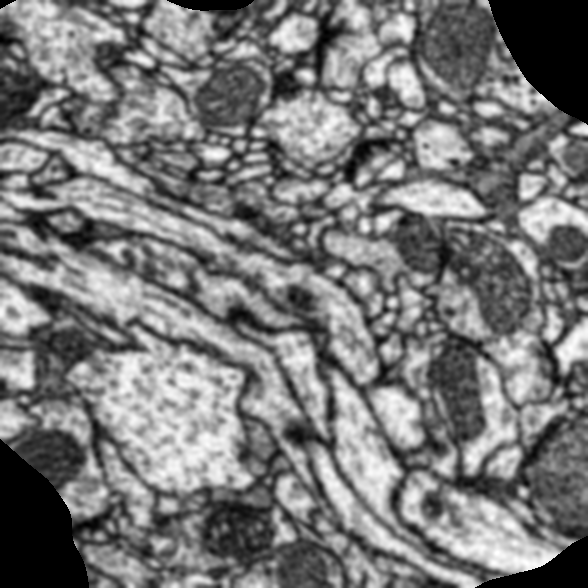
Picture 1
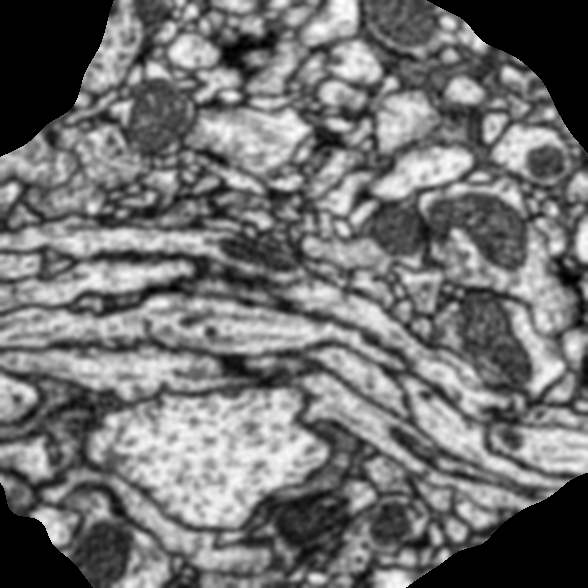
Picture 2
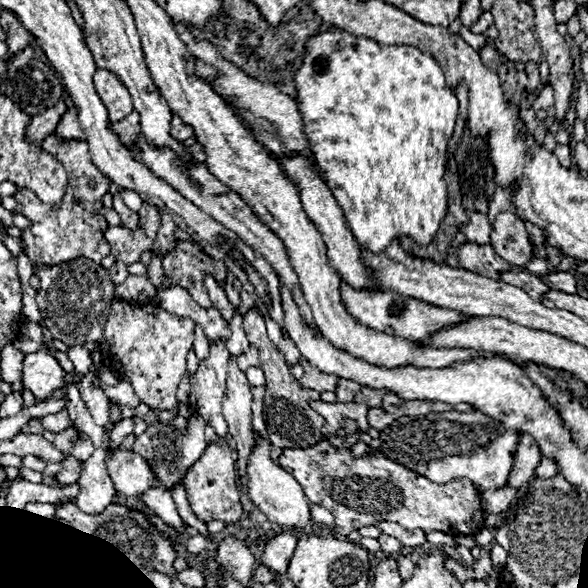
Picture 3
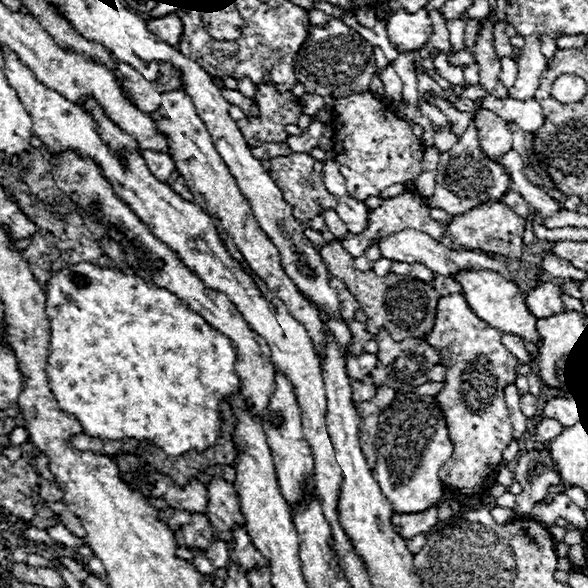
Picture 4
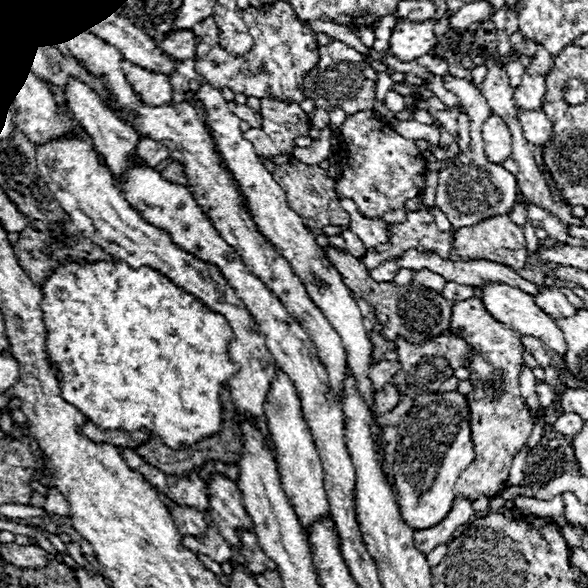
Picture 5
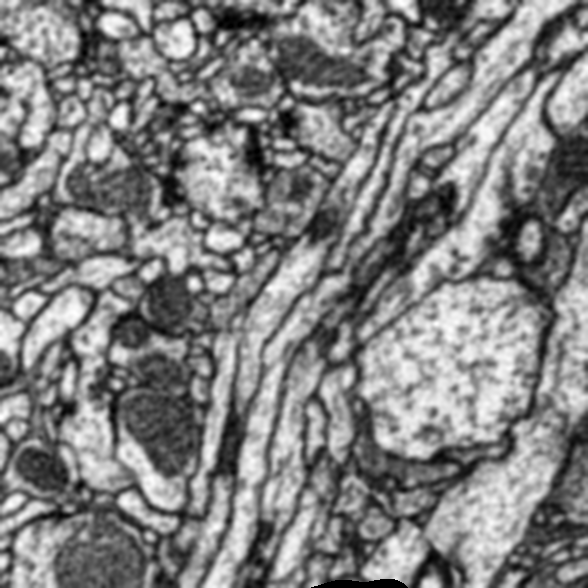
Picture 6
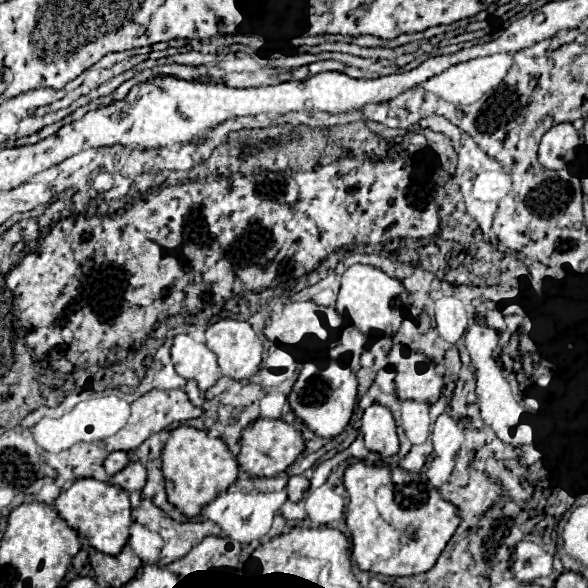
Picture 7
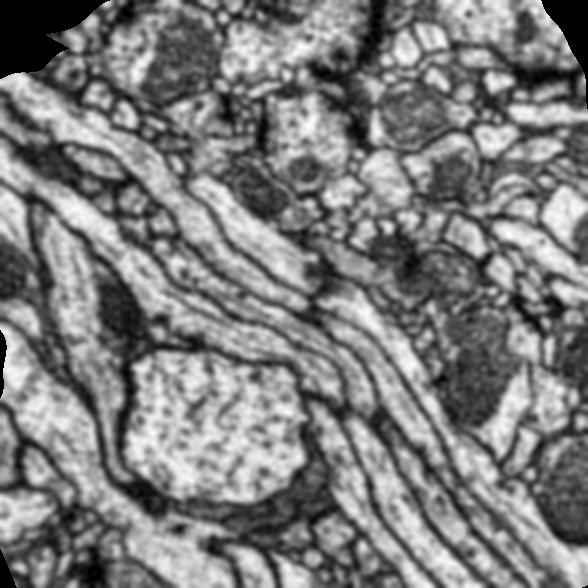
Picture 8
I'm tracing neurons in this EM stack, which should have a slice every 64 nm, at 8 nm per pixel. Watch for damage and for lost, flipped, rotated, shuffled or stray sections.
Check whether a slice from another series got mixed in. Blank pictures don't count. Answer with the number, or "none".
7

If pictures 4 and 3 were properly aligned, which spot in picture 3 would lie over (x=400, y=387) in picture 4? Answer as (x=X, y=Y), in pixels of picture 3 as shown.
(x=367, y=431)

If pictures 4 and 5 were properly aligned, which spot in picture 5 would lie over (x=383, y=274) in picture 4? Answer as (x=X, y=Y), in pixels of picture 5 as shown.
(x=397, y=285)

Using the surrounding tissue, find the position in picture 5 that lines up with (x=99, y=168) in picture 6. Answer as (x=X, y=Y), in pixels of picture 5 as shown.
(x=494, y=159)

